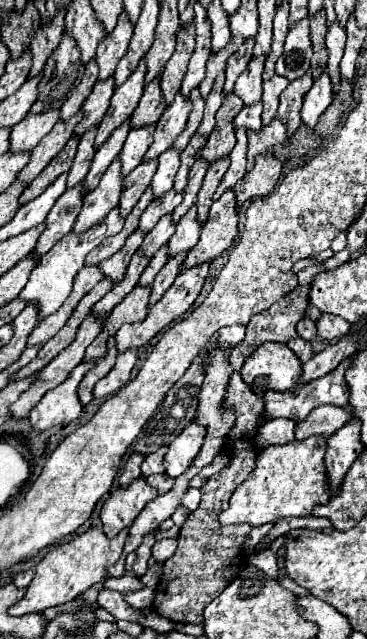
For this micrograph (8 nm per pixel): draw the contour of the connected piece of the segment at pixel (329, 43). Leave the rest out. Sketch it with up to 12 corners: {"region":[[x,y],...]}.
{"region":[[334,22],[328,26],[328,74],[332,88],[340,86],[340,60],[346,30]]}

